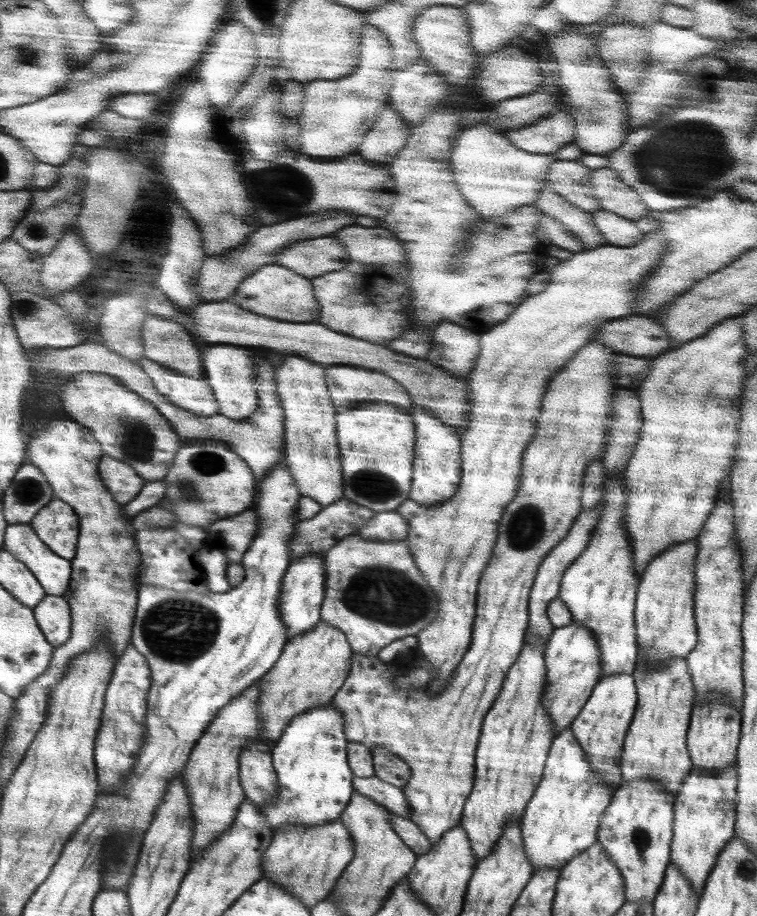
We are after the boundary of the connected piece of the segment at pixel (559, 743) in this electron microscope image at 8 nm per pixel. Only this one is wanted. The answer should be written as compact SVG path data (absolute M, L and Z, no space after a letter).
M570 726L566 727L566 730L556 733L556 738L549 751L548 762L545 763L544 778L525 808L525 814L522 816L520 824L524 851L526 851L526 857L530 859L530 863L534 865L534 872L538 872L538 869L544 869L544 867L561 869L570 862L570 859L593 846L597 842L597 832L600 830L602 815L613 802L615 791L616 788L610 783L604 783L601 776L592 769L592 765L588 764L586 752L580 747Z

